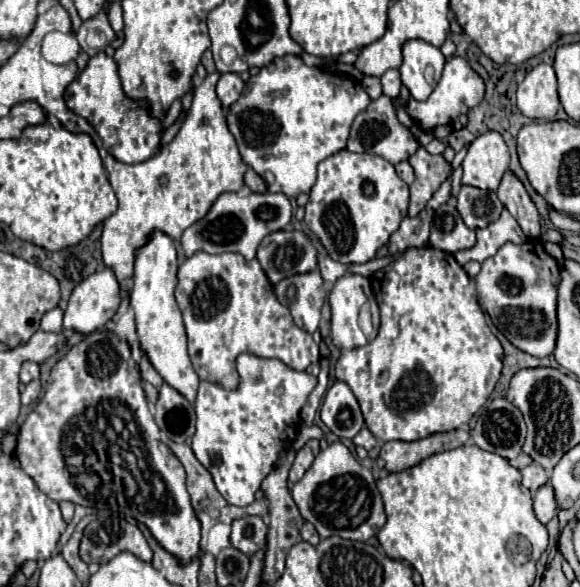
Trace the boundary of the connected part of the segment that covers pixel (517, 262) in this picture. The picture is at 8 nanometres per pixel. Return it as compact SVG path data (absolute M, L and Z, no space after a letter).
M534 239L526 241L524 245L502 245L494 257L482 263L482 271L476 275L478 301L490 315L496 329L514 347L534 357L548 357L556 349L558 283L560 265L544 251L542 243Z

